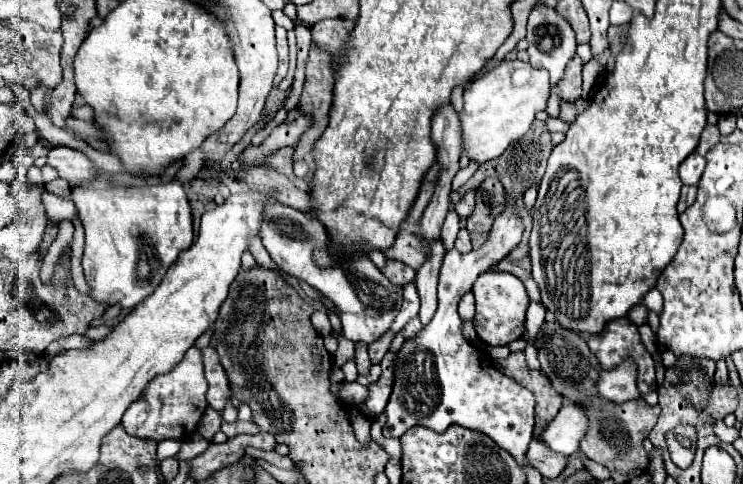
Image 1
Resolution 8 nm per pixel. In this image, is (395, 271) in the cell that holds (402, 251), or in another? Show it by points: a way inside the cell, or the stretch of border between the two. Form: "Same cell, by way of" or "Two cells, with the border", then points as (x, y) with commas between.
Two cells, with the border (388, 260), (402, 261), (403, 263), (405, 263), (405, 265), (408, 265), (409, 267), (412, 267), (413, 269), (417, 270)

